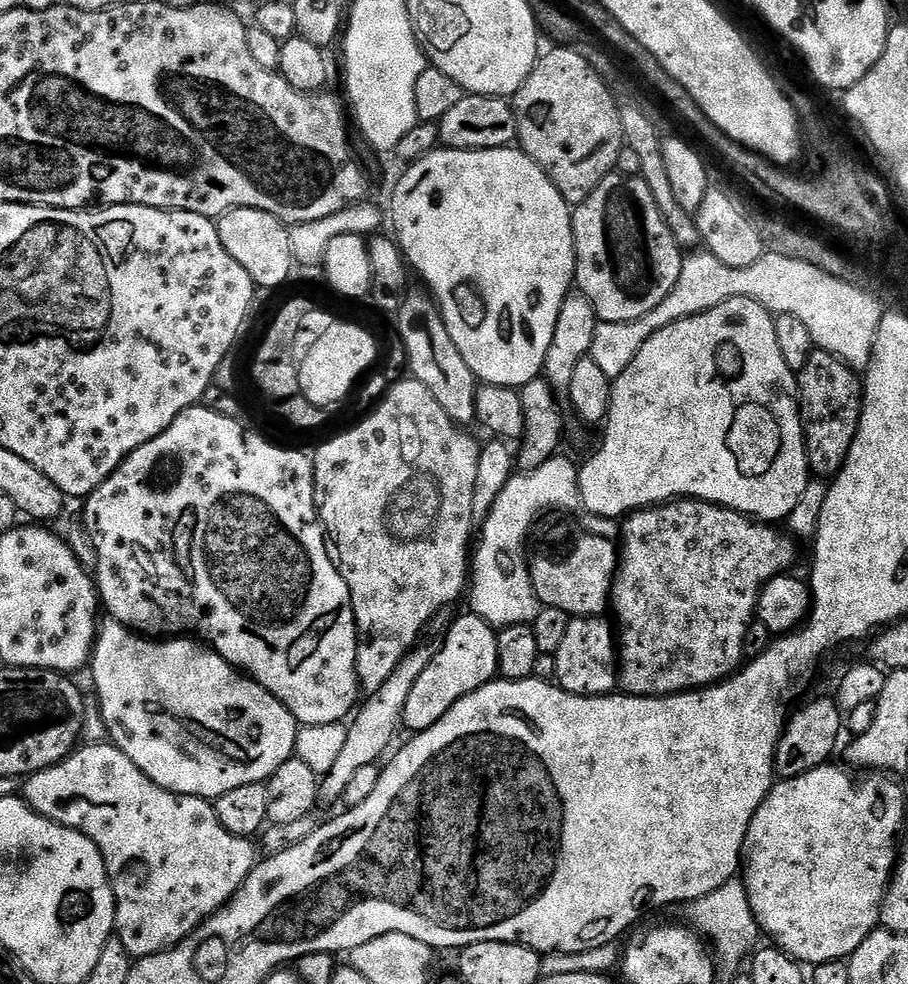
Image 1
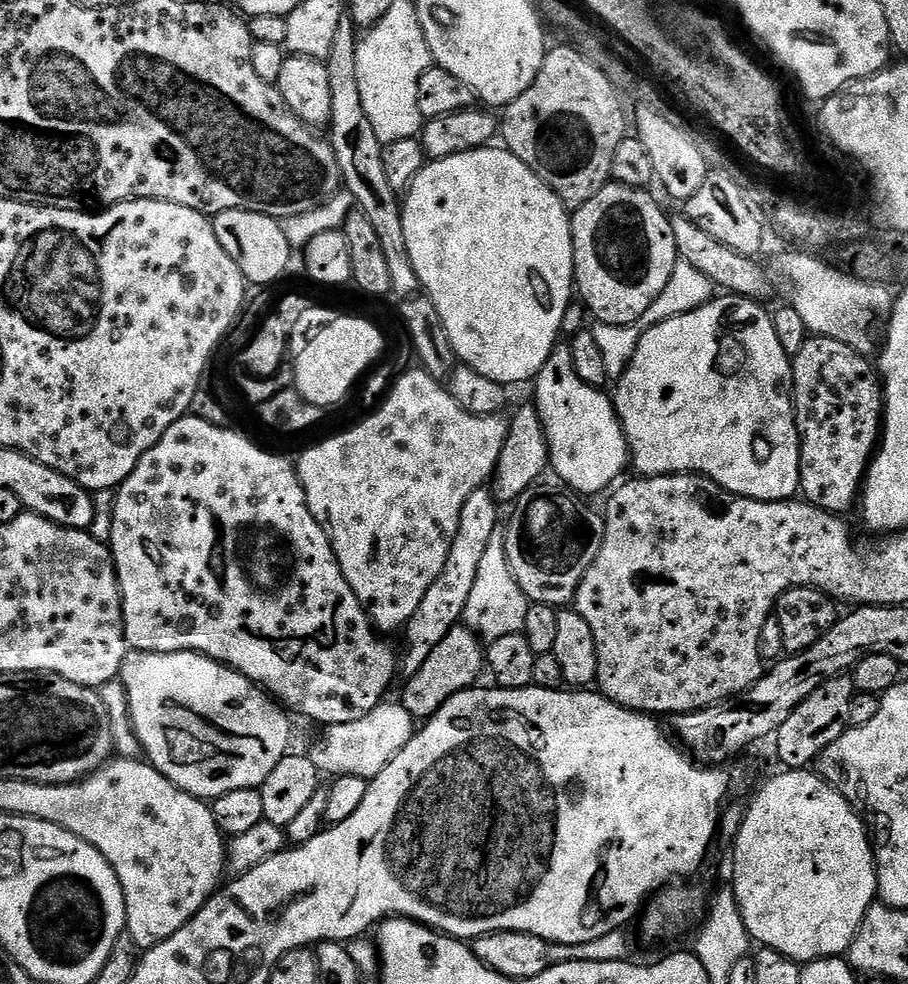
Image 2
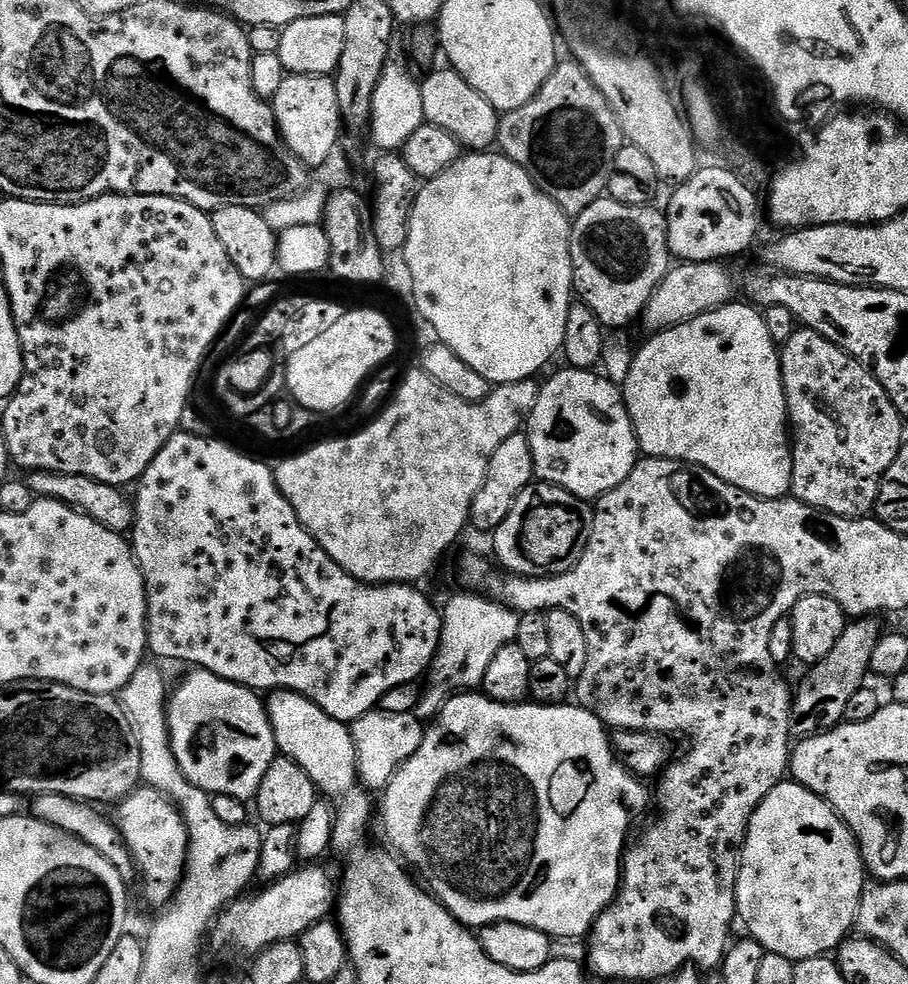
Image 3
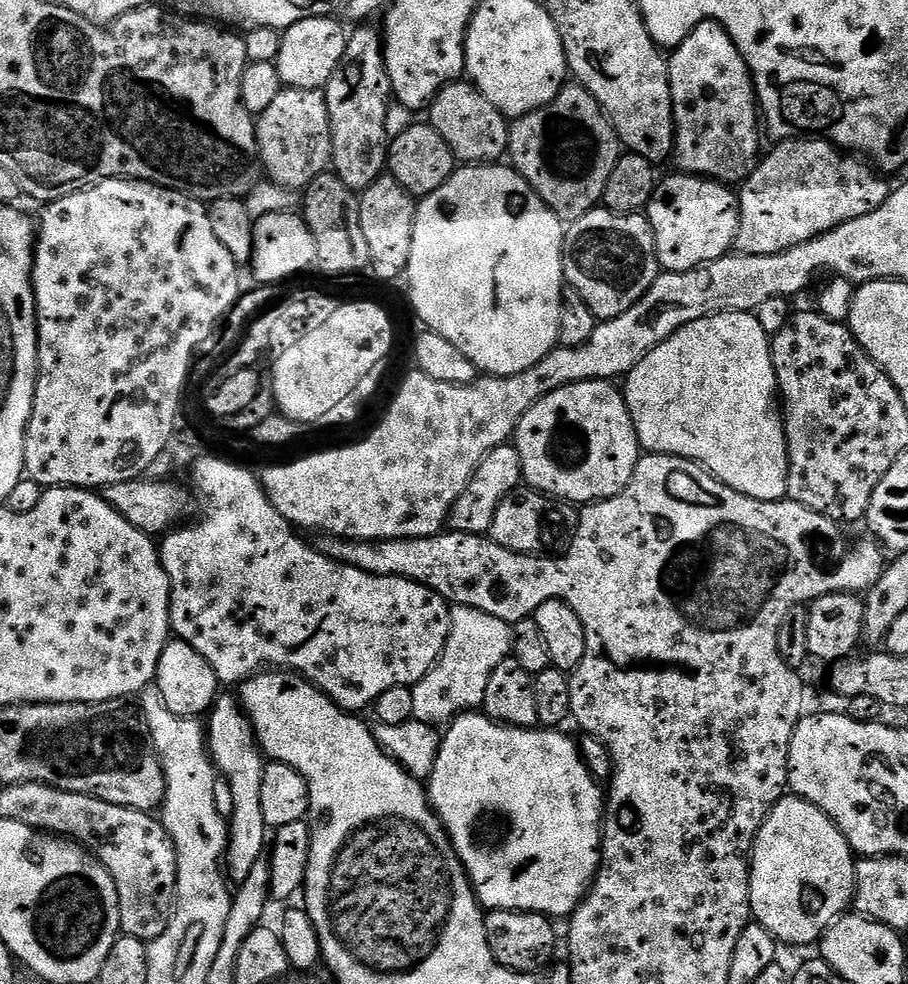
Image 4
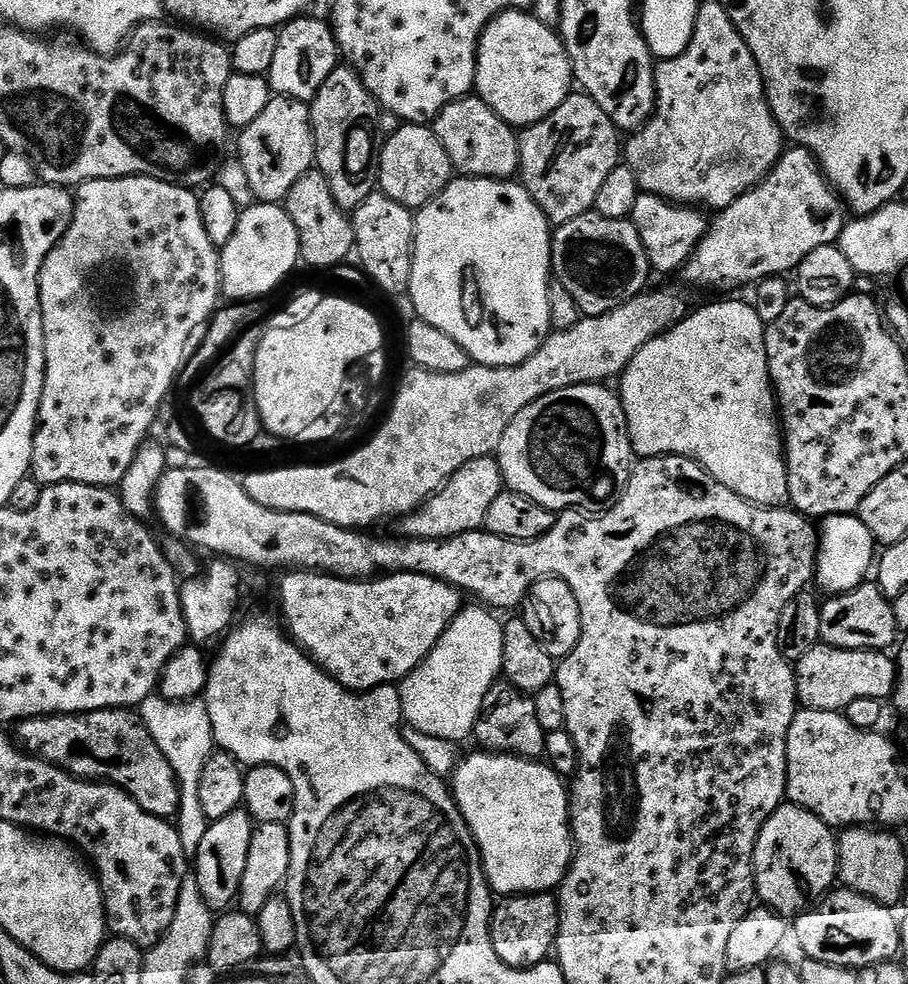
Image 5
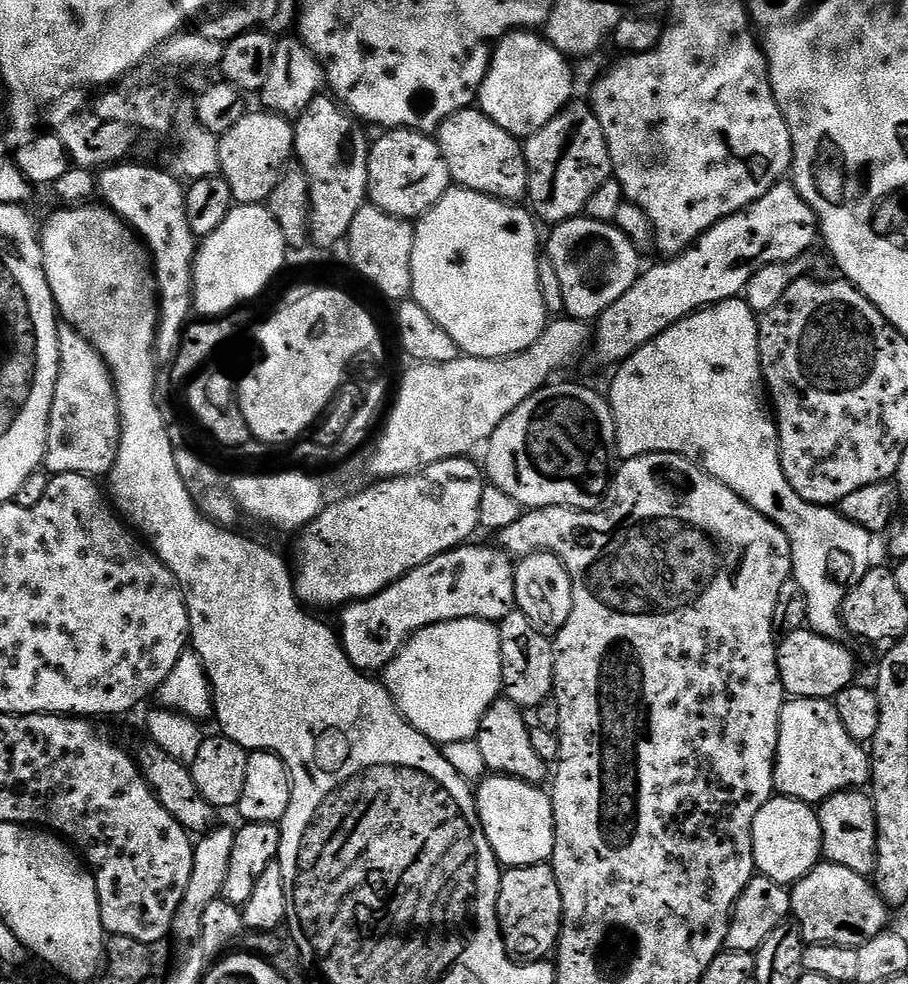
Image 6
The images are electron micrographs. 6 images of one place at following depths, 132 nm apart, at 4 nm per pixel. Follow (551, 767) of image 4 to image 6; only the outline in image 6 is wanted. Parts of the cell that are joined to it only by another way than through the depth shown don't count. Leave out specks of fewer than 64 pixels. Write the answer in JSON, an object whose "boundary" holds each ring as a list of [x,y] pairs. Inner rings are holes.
{"boundary":[[[495,774],[479,781],[475,789],[480,825],[497,860],[505,869],[523,869],[551,861],[554,850],[554,810],[551,795],[542,791],[541,787]]]}

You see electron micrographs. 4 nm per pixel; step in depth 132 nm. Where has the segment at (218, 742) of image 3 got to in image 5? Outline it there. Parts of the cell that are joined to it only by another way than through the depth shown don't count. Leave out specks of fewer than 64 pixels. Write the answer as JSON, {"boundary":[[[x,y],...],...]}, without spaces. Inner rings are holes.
{"boundary":[[[247,811],[231,812],[226,814],[226,818],[209,823],[206,838],[202,838],[202,846],[198,846],[194,857],[194,879],[198,882],[198,890],[202,890],[206,906],[213,913],[223,913],[236,904],[242,886],[242,873],[246,870],[246,858],[250,855],[253,827],[254,821]]]}

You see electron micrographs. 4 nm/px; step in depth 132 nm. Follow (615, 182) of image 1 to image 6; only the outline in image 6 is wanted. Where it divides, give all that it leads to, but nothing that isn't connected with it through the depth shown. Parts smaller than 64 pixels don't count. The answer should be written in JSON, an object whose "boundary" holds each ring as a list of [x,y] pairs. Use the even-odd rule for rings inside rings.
{"boundary":[[[581,214],[563,220],[549,232],[552,233],[546,236],[546,258],[554,262],[558,282],[562,282],[564,312],[573,320],[595,321],[640,277],[642,254],[615,223],[598,222]]]}

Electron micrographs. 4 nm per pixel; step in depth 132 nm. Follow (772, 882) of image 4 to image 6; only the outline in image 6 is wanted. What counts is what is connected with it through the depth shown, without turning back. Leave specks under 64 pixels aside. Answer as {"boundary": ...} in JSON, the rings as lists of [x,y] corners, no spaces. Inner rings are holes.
{"boundary":[[[776,794],[754,818],[752,853],[759,875],[785,886],[797,884],[821,863],[823,851],[820,818],[811,804]]]}

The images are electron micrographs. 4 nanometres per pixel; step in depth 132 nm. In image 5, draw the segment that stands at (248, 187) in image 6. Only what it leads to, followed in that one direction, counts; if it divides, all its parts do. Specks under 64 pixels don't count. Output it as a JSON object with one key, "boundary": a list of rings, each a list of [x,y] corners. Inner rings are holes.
{"boundary":[[[273,95],[270,106],[239,133],[242,170],[250,182],[253,197],[262,204],[280,204],[290,194],[290,186],[314,166],[316,147],[312,133],[312,114],[303,100]]]}

